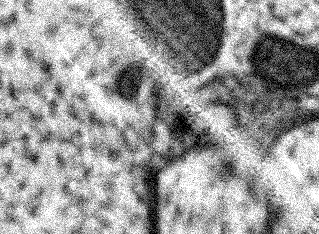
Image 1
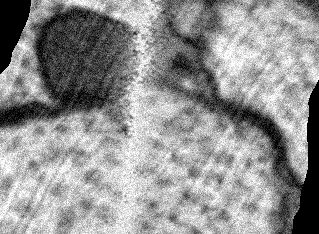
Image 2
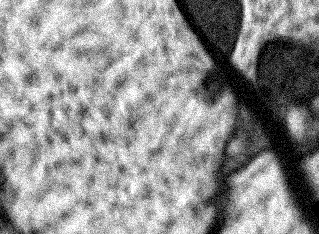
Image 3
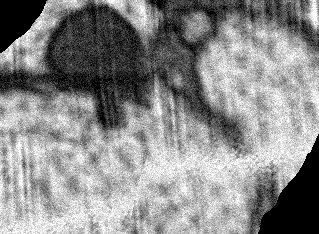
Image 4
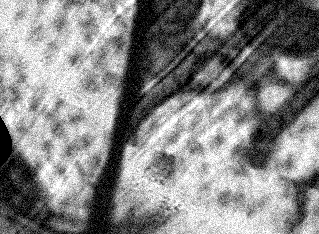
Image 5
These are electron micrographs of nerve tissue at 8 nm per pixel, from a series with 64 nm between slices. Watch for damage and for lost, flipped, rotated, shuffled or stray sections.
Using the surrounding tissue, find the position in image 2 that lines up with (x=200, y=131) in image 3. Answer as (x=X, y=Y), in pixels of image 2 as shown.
(x=159, y=113)

